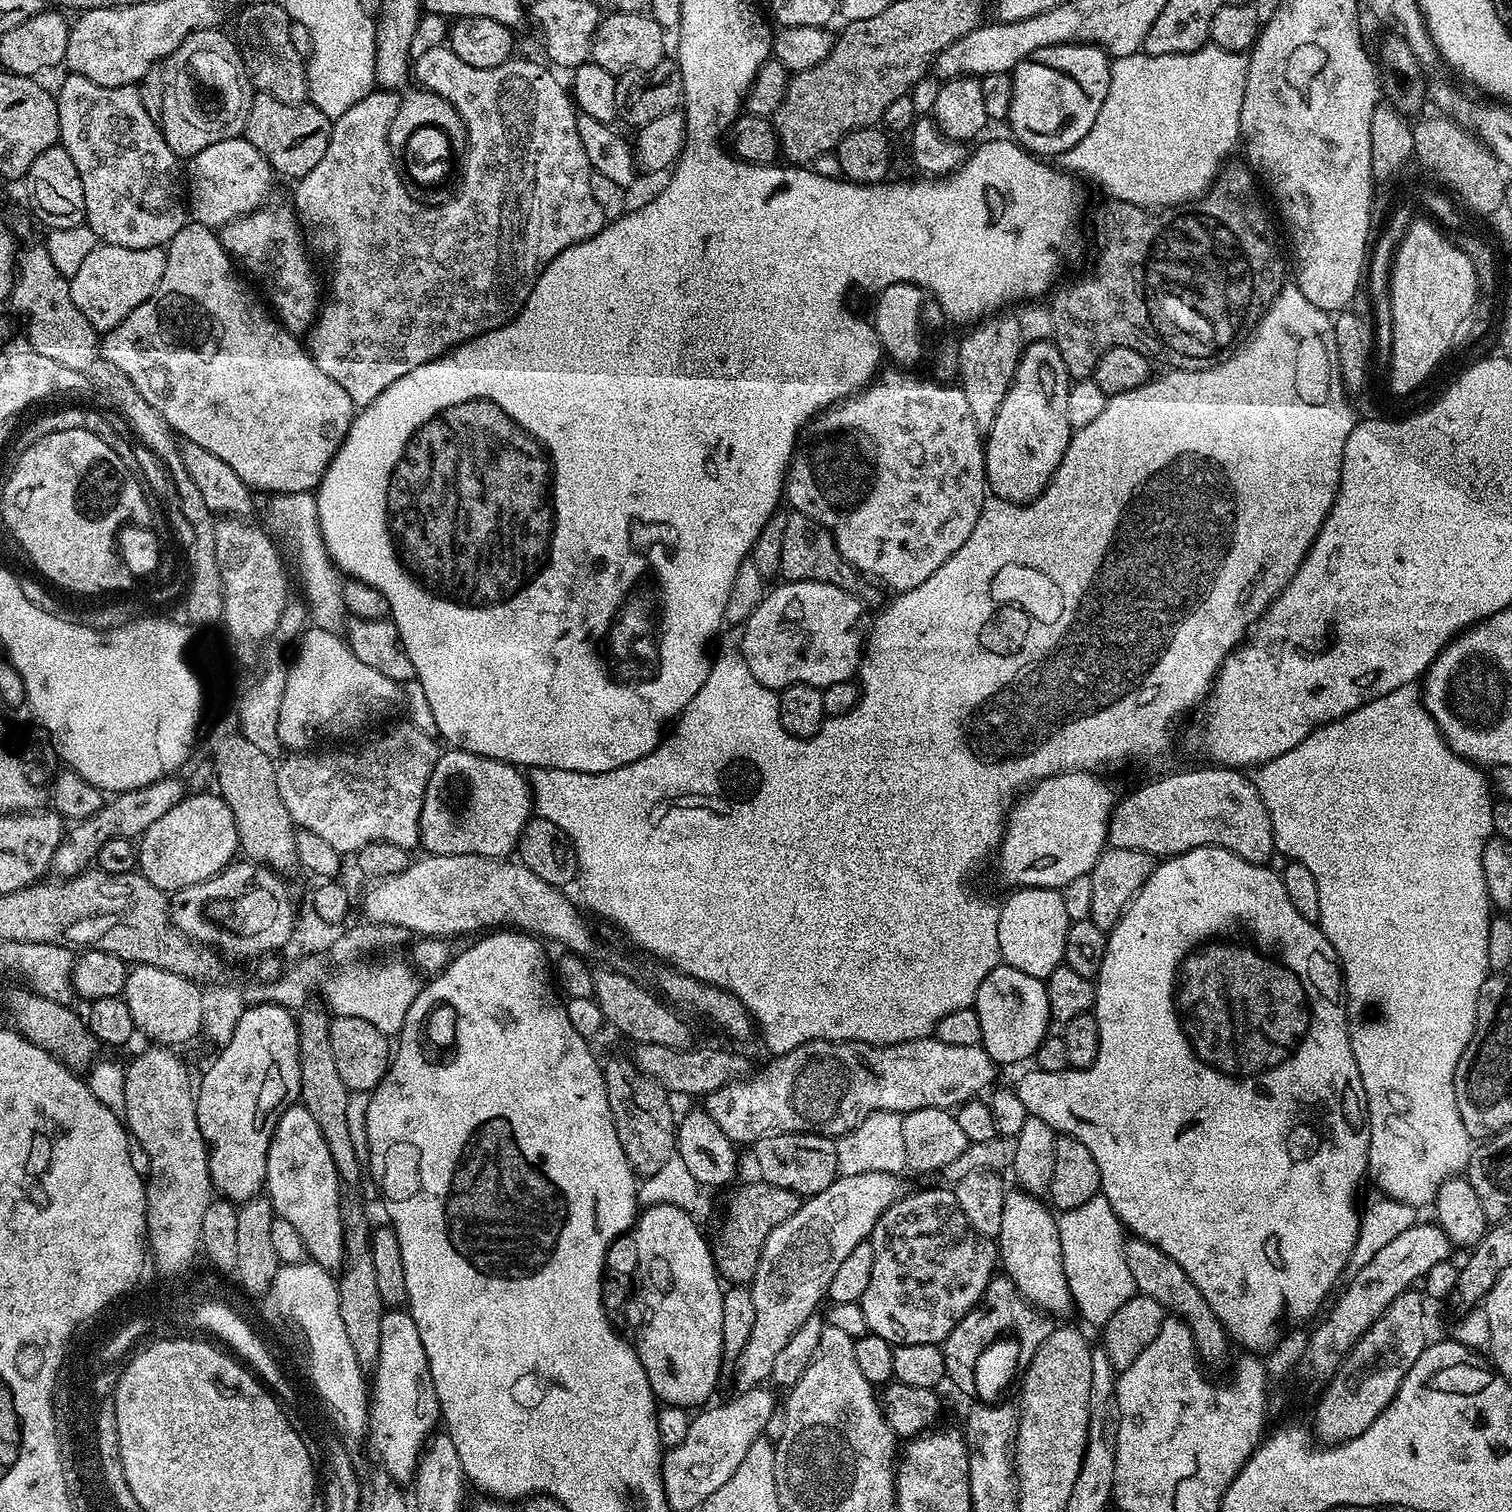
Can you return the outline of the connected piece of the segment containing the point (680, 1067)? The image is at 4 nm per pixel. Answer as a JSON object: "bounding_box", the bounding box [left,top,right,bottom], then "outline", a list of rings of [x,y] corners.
{"bounding_box":[634,1044,749,1098],"outline":[[[636,1044],[634,1048],[636,1067],[658,1081],[669,1093],[681,1092],[684,1096],[697,1098],[703,1098],[708,1093],[749,1075],[748,1060],[742,1053],[727,1052],[724,1048],[696,1047],[671,1048],[657,1044]]]}

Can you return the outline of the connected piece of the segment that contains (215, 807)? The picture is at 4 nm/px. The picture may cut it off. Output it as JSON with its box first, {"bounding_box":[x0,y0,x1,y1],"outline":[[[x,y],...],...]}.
{"bounding_box":[138,790,240,894],"outline":[[[200,790],[185,795],[139,837],[138,871],[166,894],[209,880],[237,859],[240,835],[234,814],[220,795],[210,793]]]}

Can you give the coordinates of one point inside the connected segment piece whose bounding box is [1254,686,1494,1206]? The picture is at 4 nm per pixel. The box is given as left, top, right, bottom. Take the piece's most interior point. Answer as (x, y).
(1391, 823)

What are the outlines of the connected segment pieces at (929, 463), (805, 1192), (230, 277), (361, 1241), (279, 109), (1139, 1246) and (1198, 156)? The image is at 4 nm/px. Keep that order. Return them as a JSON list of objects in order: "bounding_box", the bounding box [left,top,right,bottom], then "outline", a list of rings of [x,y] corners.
[{"bounding_box":[784,371,986,594],"outline":[[[881,371],[867,388],[861,388],[855,396],[847,396],[839,404],[825,408],[814,423],[807,429],[808,441],[803,441],[802,447],[793,455],[792,465],[784,478],[784,496],[793,505],[795,511],[809,516],[814,523],[820,524],[834,538],[842,558],[857,573],[865,577],[873,576],[885,589],[893,588],[893,593],[899,594],[914,590],[914,586],[922,586],[950,554],[970,538],[970,530],[974,530],[974,522],[978,522],[978,514],[982,510],[986,499],[986,481],[984,478],[984,446],[982,430],[974,422],[970,414],[970,406],[966,403],[966,394],[959,386],[951,383],[939,383],[932,378],[923,380],[920,376],[911,376],[908,372]]]},{"bounding_box":[754,1132,838,1198],"outline":[[[773,1132],[757,1140],[754,1151],[759,1179],[765,1184],[782,1186],[782,1190],[790,1190],[801,1198],[818,1195],[826,1190],[826,1186],[833,1184],[838,1175],[836,1140],[830,1136],[819,1136],[813,1132]]]},{"bounding_box":[100,222,354,494],"outline":[[[185,222],[182,230],[178,230],[178,234],[174,234],[174,238],[166,246],[166,270],[162,270],[162,282],[158,282],[158,290],[154,290],[154,294],[150,298],[146,298],[146,302],[142,302],[142,306],[138,306],[130,314],[126,314],[126,318],[122,318],[122,322],[118,322],[118,326],[103,333],[100,341],[100,355],[106,358],[106,362],[110,362],[118,370],[122,370],[122,374],[126,374],[126,378],[130,378],[134,390],[138,390],[138,394],[142,394],[142,398],[146,398],[149,406],[158,410],[158,414],[162,414],[162,418],[166,418],[166,422],[177,437],[183,438],[189,444],[202,446],[202,450],[210,450],[210,454],[222,458],[222,462],[226,462],[226,466],[230,466],[230,470],[234,470],[234,474],[238,474],[238,478],[242,478],[242,482],[247,484],[249,489],[255,490],[257,493],[259,493],[258,491],[268,492],[267,494],[312,492],[319,488],[334,454],[348,436],[354,419],[354,405],[350,394],[346,394],[346,390],[342,390],[342,386],[338,386],[338,382],[334,382],[334,378],[330,378],[318,367],[318,362],[314,362],[307,347],[301,341],[300,344],[296,341],[299,339],[265,307],[261,297],[259,295],[256,297],[250,289],[244,288],[243,279],[245,280],[245,277],[238,271],[237,265],[228,255],[222,246],[219,235],[213,229],[204,224]]]},{"bounding_box":[338,1211,386,1374],"outline":[[[349,1211],[345,1215],[344,1251],[346,1255],[338,1276],[342,1323],[346,1326],[346,1338],[350,1338],[350,1346],[354,1346],[354,1354],[358,1358],[360,1369],[368,1374],[375,1369],[378,1362],[382,1318],[386,1309],[382,1302],[382,1294],[378,1294],[378,1281],[374,1274],[370,1223],[368,1224],[367,1218],[360,1212]]]},{"bounding_box":[242,92,333,178],"outline":[[[256,92],[250,114],[246,114],[242,136],[254,146],[254,150],[258,150],[258,154],[262,154],[262,158],[266,158],[273,173],[299,178],[310,174],[310,170],[322,162],[322,154],[326,154],[326,146],[330,144],[332,126],[333,121],[311,102],[287,104],[278,102],[278,98],[270,98],[270,94]]]},{"bounding_box":[1124,1238,1230,1361],"outline":[[[1128,1238],[1124,1241],[1124,1253],[1126,1254],[1126,1266],[1130,1266],[1130,1275],[1134,1277],[1136,1291],[1139,1295],[1154,1298],[1165,1310],[1165,1313],[1179,1316],[1184,1321],[1184,1325],[1190,1330],[1190,1334],[1196,1343],[1196,1351],[1205,1361],[1220,1360],[1228,1352],[1230,1337],[1224,1331],[1222,1322],[1210,1310],[1210,1302],[1202,1298],[1202,1290],[1190,1282],[1186,1270],[1174,1262],[1158,1246],[1154,1246],[1145,1240]]]},{"bounding_box":[1110,46,1248,210],"outline":[[[1215,46],[1199,48],[1197,52],[1186,54],[1166,54],[1165,56],[1149,56],[1143,51],[1134,53],[1133,56],[1117,56],[1112,60],[1110,70],[1110,90],[1112,96],[1112,197],[1113,200],[1125,200],[1137,204],[1139,208],[1149,210],[1163,210],[1193,200],[1199,200],[1209,188],[1213,187],[1217,176],[1225,167],[1228,155],[1237,151],[1240,140],[1240,111],[1242,98],[1246,90],[1248,77],[1248,56],[1239,52],[1222,50]]]}]

